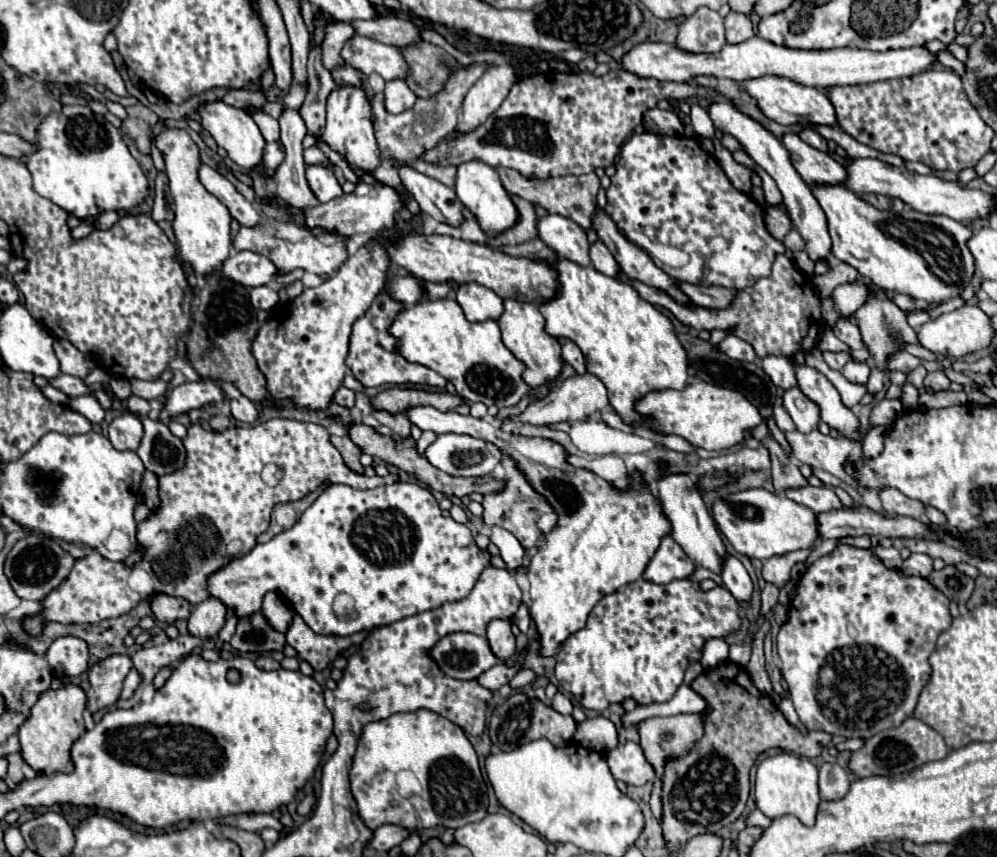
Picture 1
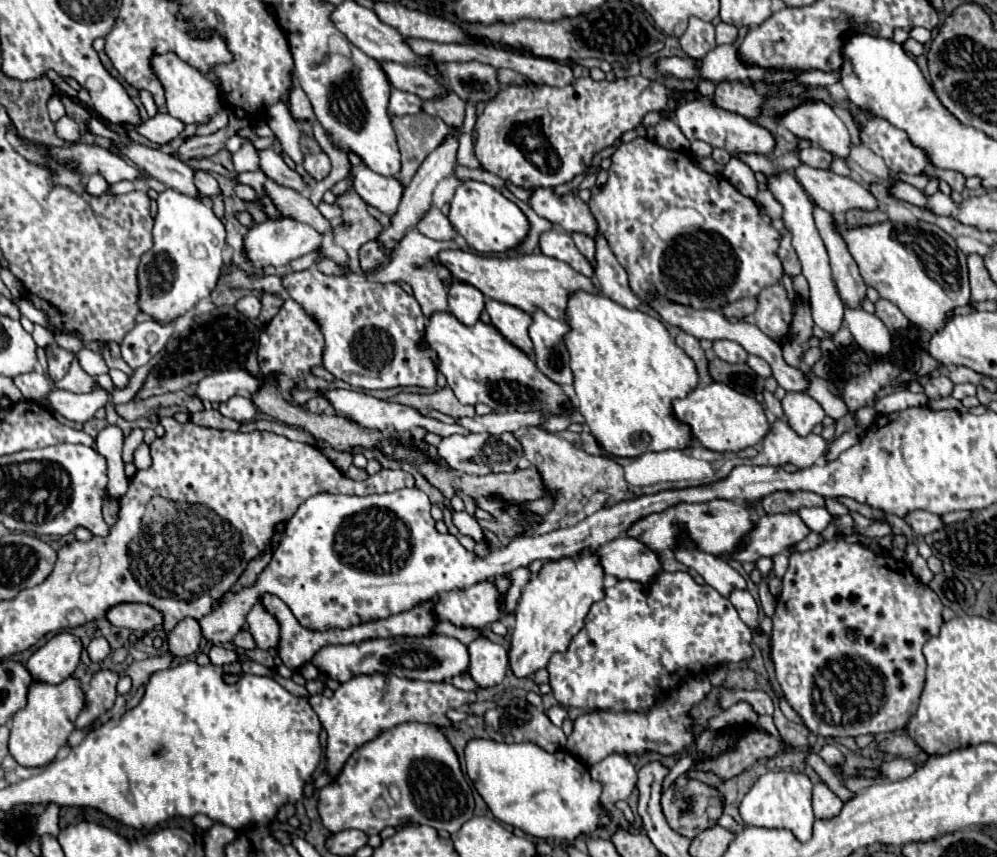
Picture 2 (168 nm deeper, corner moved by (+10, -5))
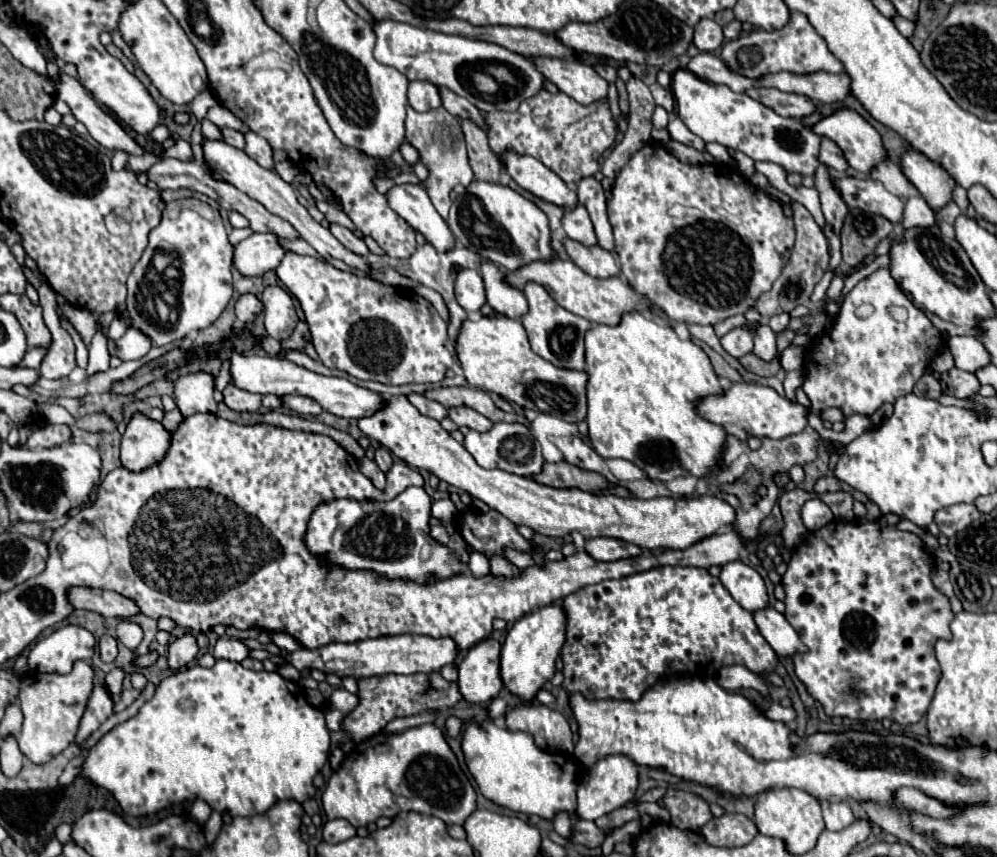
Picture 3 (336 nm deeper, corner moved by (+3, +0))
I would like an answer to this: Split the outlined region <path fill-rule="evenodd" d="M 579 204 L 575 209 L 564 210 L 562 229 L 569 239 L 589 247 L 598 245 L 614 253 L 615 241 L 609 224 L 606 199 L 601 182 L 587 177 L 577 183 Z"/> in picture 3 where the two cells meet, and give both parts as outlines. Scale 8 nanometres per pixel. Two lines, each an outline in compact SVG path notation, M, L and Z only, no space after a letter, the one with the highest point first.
M587 177L587 179L577 183L576 193L579 196L579 204L587 209L593 222L599 247L614 253L615 241L612 227L609 224L606 196L601 182L599 183L594 177Z
M578 204L575 209L564 210L561 222L562 229L569 239L579 241L587 247L598 245L593 222L583 205Z

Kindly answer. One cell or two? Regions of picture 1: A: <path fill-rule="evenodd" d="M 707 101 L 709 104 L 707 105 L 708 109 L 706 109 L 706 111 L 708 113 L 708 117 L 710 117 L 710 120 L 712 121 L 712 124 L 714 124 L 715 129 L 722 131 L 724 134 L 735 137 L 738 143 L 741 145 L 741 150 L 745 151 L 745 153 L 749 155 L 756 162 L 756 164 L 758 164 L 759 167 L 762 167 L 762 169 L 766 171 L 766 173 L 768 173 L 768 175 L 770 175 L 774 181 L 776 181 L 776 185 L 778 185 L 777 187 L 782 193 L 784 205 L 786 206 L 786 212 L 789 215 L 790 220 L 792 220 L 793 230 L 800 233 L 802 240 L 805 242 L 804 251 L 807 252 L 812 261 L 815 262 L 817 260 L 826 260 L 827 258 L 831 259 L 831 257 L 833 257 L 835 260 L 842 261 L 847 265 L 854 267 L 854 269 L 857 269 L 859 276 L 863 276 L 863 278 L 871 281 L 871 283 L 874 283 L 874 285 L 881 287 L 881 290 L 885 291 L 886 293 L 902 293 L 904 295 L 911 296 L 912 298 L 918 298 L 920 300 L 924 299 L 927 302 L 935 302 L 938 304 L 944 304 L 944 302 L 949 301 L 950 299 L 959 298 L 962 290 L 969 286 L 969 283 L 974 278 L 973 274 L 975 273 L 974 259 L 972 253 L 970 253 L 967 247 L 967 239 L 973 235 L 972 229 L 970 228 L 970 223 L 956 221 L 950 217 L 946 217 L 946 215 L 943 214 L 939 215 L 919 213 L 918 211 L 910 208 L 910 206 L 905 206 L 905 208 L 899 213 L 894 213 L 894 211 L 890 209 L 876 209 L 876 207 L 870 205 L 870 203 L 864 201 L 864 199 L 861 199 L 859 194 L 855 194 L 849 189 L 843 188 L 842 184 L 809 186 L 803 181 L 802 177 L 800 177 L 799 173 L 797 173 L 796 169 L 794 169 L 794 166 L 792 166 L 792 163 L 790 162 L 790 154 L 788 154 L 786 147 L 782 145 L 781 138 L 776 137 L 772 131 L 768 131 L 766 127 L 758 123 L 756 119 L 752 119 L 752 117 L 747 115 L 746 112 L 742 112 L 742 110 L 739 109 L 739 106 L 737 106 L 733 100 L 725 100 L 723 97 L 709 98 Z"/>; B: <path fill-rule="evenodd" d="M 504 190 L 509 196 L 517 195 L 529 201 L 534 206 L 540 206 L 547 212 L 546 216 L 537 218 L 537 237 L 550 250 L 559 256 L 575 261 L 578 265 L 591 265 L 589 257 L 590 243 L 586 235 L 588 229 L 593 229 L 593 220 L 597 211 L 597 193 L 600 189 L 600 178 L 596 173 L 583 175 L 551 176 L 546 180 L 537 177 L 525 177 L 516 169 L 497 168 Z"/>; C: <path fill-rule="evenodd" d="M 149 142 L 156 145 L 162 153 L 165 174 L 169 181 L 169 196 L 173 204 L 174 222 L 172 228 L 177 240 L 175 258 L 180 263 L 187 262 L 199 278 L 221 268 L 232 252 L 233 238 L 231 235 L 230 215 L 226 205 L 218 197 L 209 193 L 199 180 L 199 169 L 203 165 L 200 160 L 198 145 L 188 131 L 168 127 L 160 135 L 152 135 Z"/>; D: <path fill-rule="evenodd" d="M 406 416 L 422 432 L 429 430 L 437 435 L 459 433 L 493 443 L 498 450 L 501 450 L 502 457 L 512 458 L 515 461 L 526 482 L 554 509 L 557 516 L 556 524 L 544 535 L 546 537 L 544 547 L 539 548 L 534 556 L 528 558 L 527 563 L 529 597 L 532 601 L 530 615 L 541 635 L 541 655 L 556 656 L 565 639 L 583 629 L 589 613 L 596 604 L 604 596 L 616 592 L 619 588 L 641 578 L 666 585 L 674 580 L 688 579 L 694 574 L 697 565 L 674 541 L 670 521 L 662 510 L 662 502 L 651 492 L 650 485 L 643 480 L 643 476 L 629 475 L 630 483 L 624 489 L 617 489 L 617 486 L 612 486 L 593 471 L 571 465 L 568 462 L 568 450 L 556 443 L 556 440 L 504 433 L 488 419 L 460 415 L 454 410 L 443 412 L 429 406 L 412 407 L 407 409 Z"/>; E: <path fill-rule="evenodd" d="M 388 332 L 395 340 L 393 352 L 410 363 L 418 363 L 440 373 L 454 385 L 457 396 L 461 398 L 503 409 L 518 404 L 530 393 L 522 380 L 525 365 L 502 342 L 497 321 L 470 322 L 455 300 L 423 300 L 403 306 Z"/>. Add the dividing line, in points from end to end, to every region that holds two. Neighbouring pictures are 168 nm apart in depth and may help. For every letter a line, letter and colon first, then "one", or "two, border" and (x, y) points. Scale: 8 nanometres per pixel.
A: two, border (810, 186), (811, 193), (826, 219), (826, 227), (830, 238), (830, 254), (832, 256)
B: two, border (547, 214), (552, 212), (567, 216), (585, 229)
C: one
D: two, border (670, 535), (666, 534), (661, 539), (657, 550), (645, 566), (642, 577)
E: one

